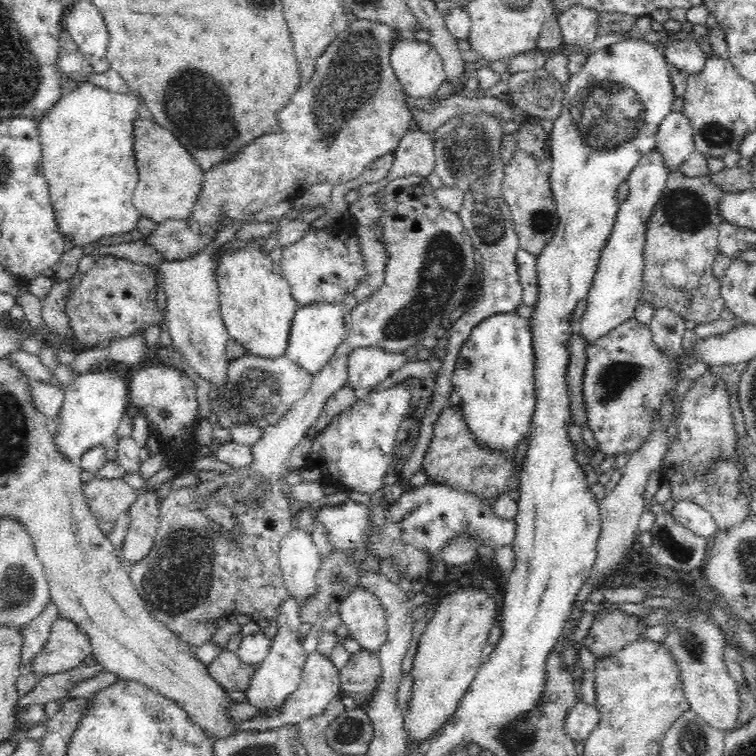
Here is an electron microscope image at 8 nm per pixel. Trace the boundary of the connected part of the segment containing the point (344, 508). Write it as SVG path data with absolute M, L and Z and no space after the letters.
M352 500L333 506L324 506L317 513L325 526L328 538L335 546L357 550L366 546L366 534L370 510L367 506Z

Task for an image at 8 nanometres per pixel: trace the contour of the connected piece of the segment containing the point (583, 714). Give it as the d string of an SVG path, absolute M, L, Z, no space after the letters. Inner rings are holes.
M578 701L567 716L565 731L576 743L586 742L593 730L599 727L600 711L595 705L588 705Z

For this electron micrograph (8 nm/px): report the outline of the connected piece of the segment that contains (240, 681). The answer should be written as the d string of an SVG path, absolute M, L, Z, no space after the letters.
M224 650L209 664L209 671L228 692L238 690L246 693L251 686L252 677L255 675L258 667L259 665L257 664L244 664L240 658L238 658L236 652Z

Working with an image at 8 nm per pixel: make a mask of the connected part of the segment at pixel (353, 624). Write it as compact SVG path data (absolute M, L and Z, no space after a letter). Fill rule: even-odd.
M359 586L344 599L338 611L349 631L348 637L357 640L362 649L379 653L389 633L380 599Z

